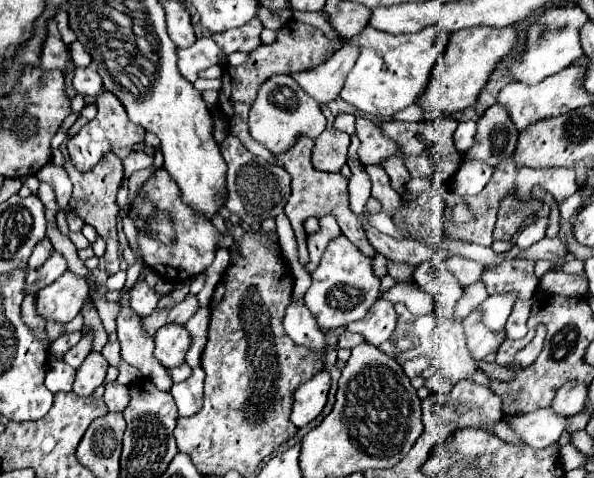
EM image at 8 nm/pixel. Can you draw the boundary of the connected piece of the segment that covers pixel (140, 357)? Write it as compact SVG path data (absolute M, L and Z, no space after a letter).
M125 295L125 299L121 299L119 303L123 309L117 319L117 337L121 341L123 361L137 367L141 373L147 373L149 381L153 381L157 389L169 391L169 387L173 385L169 371L161 367L161 363L157 363L157 359L153 357L155 339L145 333L141 323L143 319L129 307L129 297Z

